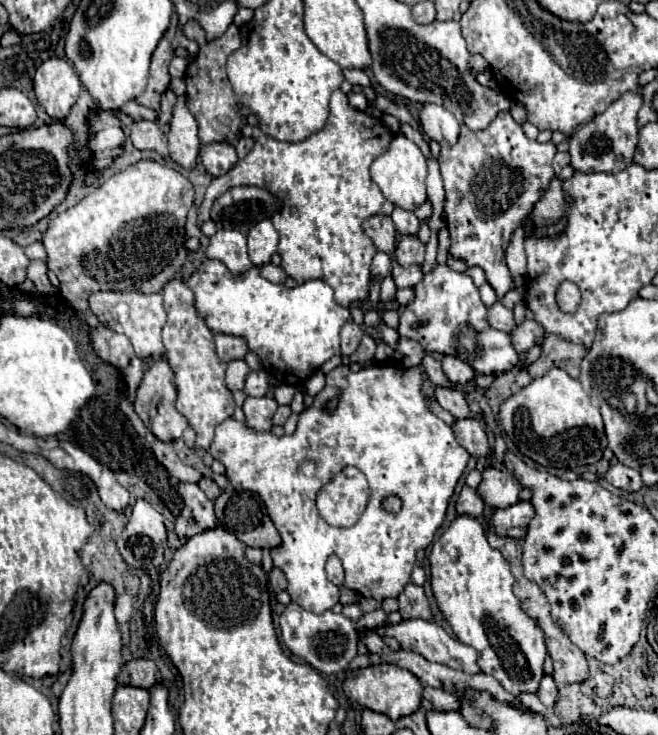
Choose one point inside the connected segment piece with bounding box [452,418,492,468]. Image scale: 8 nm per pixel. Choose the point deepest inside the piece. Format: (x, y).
(470, 433)

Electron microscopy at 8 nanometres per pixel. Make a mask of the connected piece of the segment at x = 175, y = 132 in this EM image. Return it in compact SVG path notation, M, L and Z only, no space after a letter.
M180 96L172 114L170 132L168 132L168 150L170 158L178 162L184 170L194 170L200 160L202 142L196 132L196 120L186 108L186 98Z

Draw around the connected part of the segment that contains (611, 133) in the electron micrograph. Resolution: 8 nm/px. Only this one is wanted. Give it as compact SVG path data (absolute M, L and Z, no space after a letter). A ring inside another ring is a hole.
M640 92L622 94L606 112L598 114L594 120L578 128L570 138L570 166L580 172L620 172L626 168L636 152L638 144L638 110L642 106Z

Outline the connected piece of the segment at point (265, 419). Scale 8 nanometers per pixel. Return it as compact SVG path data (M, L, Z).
M272 396L262 398L246 398L244 402L244 424L256 432L270 432L272 428L272 414L276 412L278 404Z

